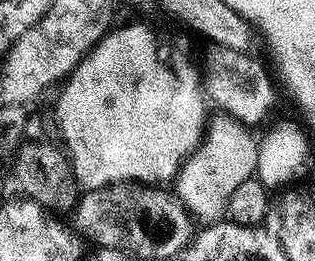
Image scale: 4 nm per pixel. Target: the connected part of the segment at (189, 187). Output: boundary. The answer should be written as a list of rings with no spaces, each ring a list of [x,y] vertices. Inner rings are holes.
[[[232,114],[208,121],[201,144],[181,165],[175,181],[175,195],[190,216],[205,220],[201,222],[220,221],[229,211],[231,194],[235,194],[243,182],[254,179],[259,140],[249,132],[252,131]]]

